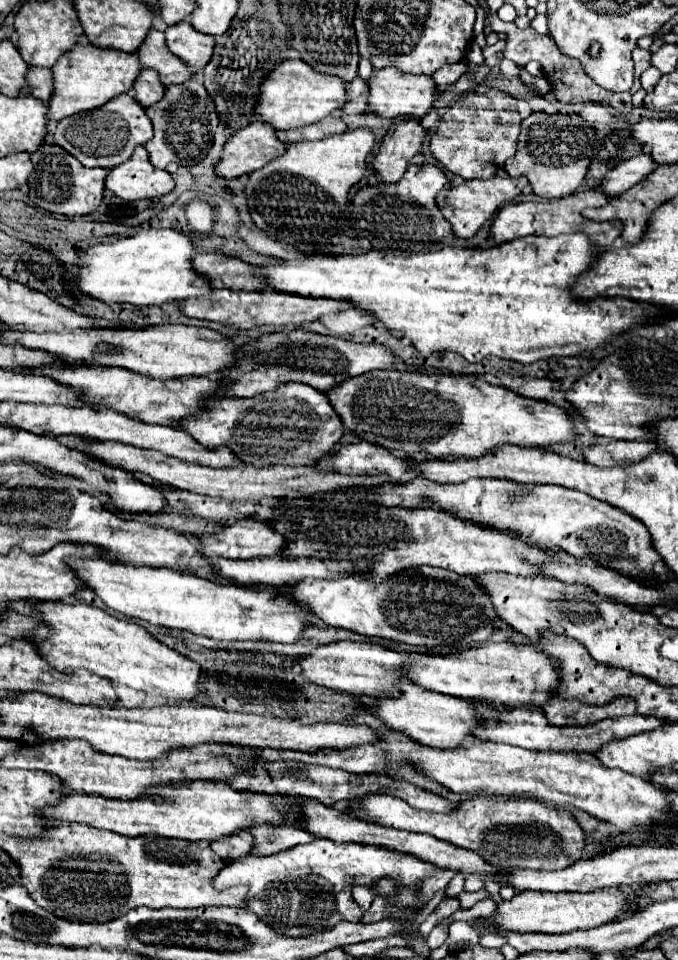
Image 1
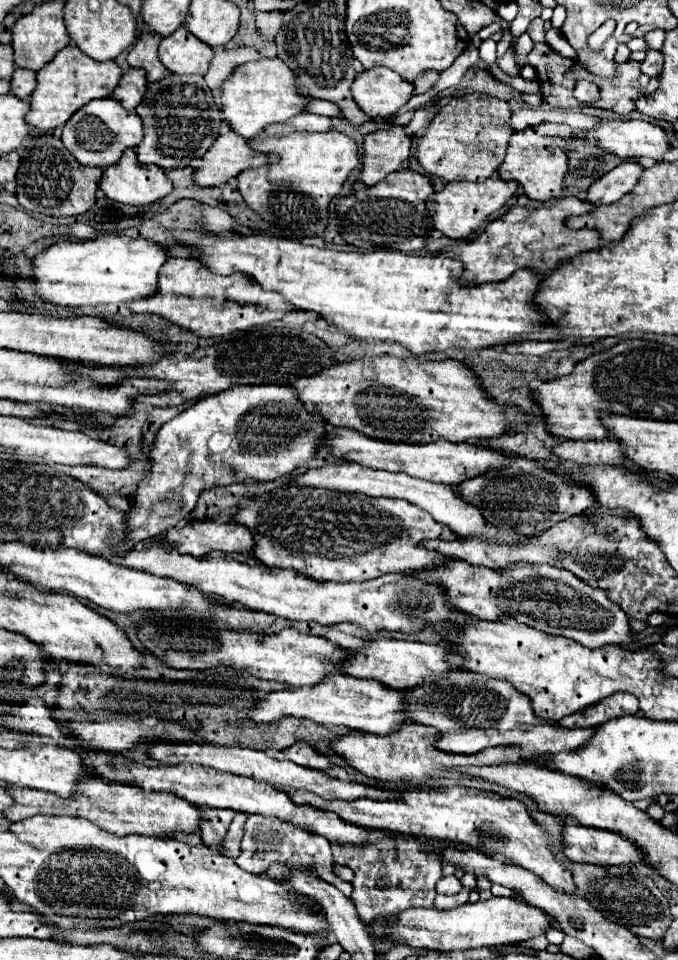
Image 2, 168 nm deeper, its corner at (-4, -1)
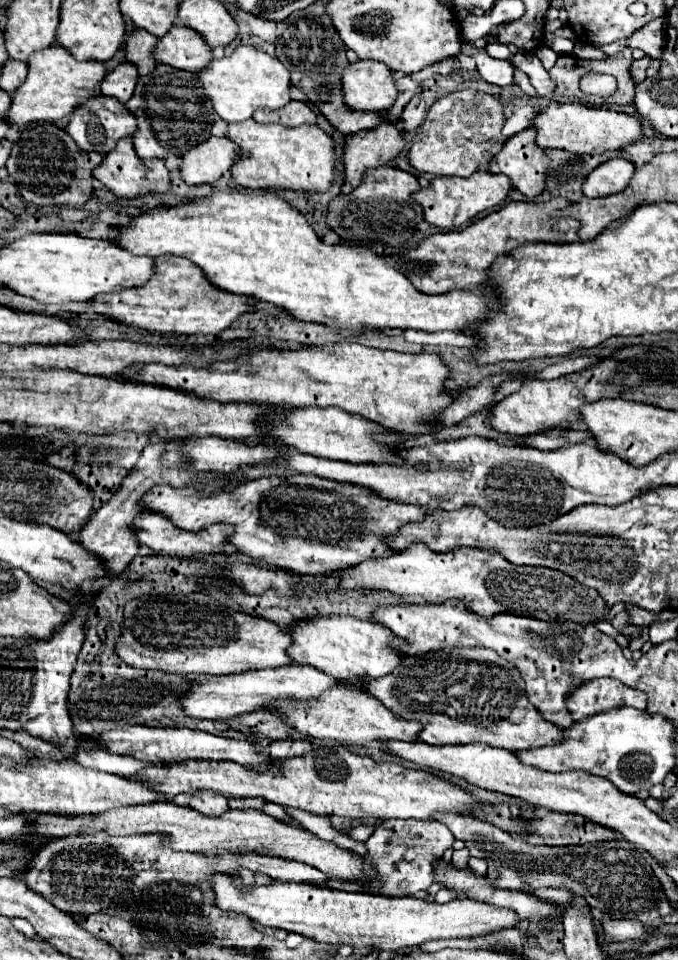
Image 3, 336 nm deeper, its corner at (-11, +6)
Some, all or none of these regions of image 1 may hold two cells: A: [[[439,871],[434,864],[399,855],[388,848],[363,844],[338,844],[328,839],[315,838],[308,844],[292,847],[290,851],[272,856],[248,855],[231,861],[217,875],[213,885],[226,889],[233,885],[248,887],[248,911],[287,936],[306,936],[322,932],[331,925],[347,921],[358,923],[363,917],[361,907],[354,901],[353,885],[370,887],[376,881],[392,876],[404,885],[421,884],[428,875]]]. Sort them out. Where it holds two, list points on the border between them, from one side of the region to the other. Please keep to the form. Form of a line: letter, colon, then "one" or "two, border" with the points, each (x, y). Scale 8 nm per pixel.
A: one

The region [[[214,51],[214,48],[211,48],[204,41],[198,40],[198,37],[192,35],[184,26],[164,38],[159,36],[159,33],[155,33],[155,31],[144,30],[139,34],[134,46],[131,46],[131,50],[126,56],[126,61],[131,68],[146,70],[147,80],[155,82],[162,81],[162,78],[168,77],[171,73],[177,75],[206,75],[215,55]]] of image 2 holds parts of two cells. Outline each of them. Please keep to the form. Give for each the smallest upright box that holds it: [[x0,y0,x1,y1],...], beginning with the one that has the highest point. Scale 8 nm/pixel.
[[158,26,214,76],[126,30,171,82]]

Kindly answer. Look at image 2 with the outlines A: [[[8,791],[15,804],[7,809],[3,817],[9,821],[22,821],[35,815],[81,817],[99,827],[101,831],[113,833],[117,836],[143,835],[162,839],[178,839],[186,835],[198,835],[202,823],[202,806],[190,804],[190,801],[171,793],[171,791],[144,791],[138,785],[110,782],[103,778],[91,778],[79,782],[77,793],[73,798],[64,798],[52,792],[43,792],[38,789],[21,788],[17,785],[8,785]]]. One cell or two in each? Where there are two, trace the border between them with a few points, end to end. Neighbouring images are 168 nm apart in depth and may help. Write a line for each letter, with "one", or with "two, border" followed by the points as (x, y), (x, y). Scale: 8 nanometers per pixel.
A: one

